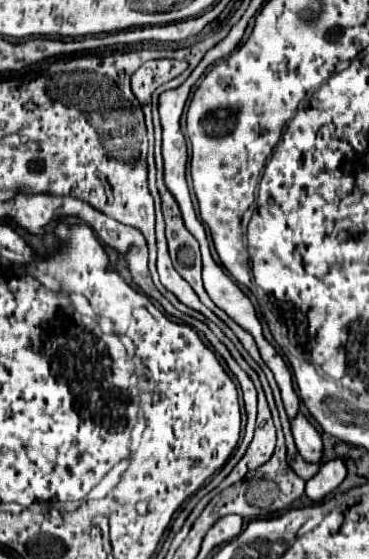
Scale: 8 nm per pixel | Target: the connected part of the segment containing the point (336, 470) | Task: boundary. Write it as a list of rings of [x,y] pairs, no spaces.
[[[340,459],[328,461],[320,465],[320,471],[306,481],[306,495],[312,501],[324,499],[330,491],[334,491],[346,477],[346,467]]]

